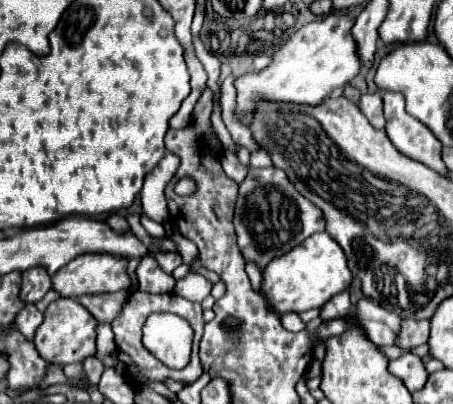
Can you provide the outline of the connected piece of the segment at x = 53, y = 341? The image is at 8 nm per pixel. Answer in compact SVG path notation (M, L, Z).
M58 298L48 306L48 310L44 312L44 322L36 330L36 336L34 336L36 350L50 364L64 366L64 364L70 364L70 360L82 362L86 356L92 356L96 352L96 326L98 322L94 320L94 316L76 300Z

